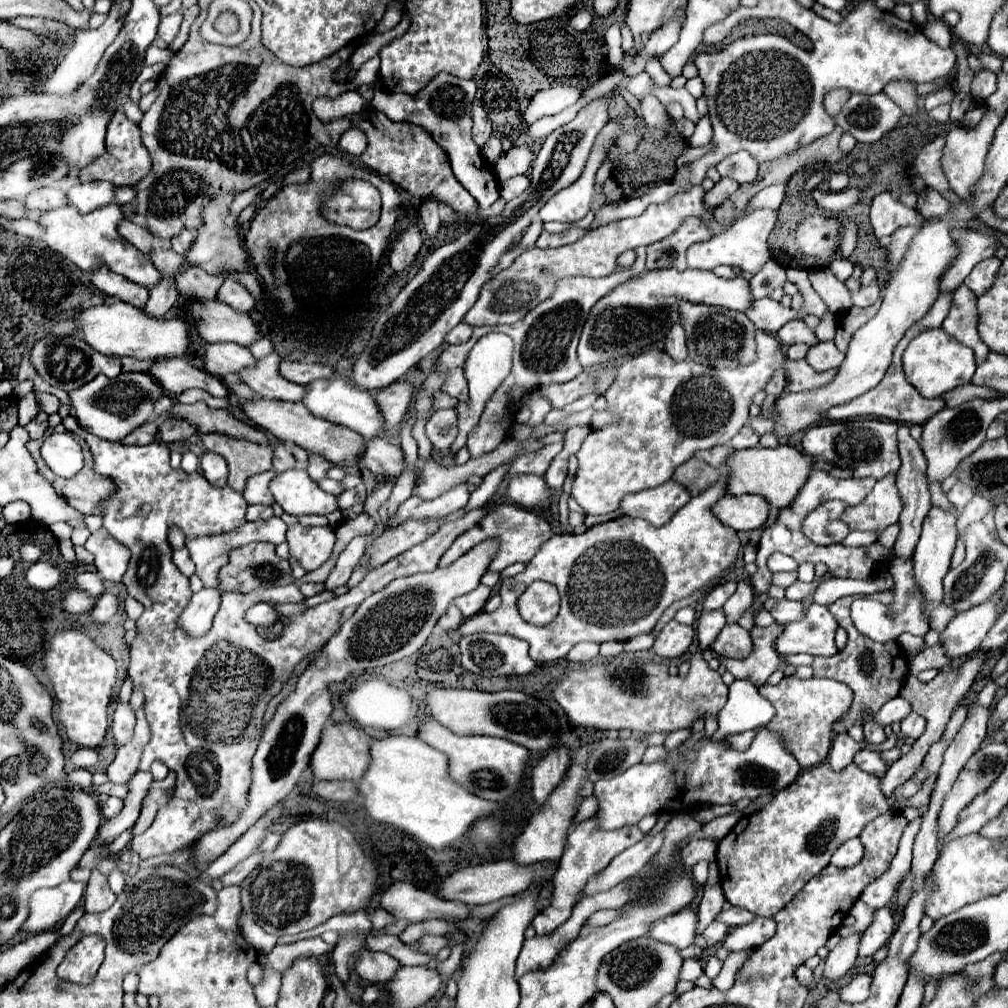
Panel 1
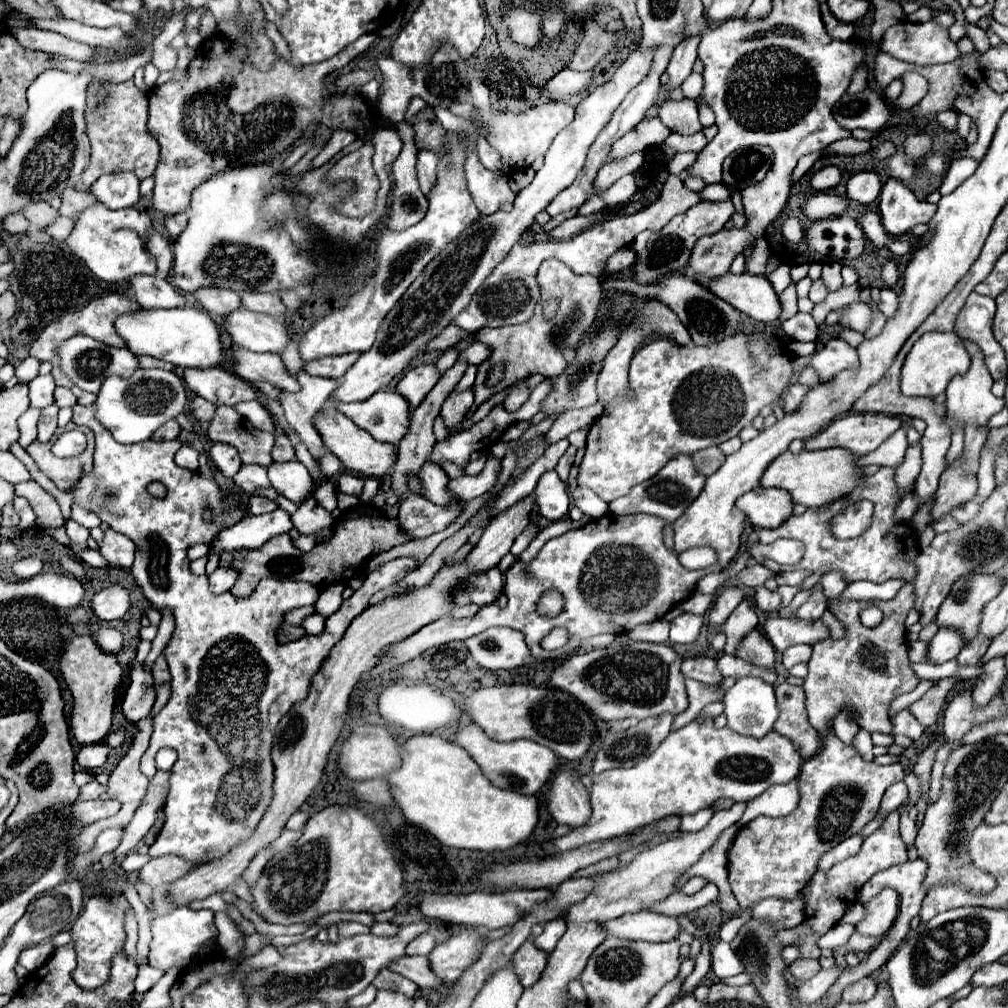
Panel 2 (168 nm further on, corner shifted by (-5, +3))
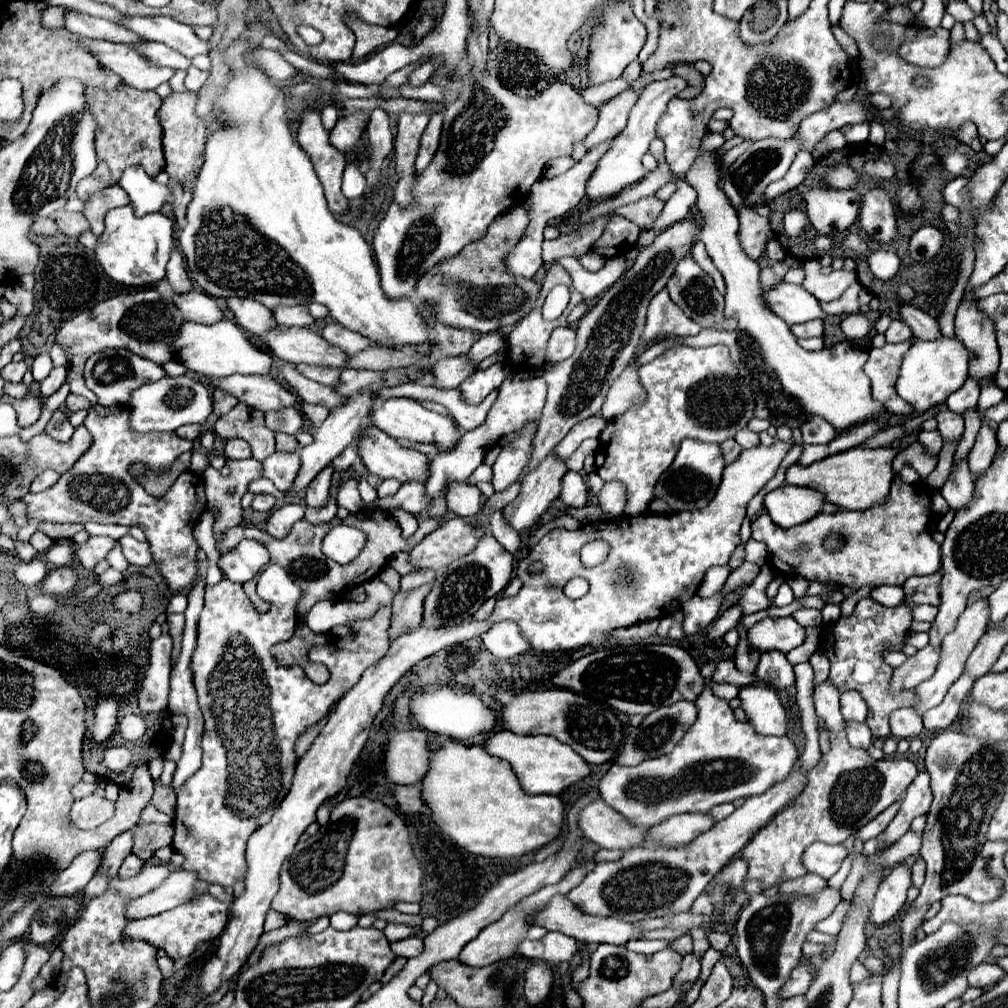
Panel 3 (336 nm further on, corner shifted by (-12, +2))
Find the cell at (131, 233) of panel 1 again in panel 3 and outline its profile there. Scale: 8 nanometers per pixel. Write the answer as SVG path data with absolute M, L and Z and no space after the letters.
M174 251L172 253L172 259L168 261L168 273L166 273L166 279L170 281L174 293L178 295L184 295L184 293L190 293L194 289L192 281L188 279L188 271L186 271L186 263L184 263L184 257Z

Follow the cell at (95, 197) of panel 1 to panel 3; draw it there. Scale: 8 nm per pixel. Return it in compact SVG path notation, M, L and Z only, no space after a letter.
M140 165L128 167L118 185L124 187L124 191L130 195L130 201L136 209L136 215L160 211L160 207L170 197L170 187L160 185L158 181L148 177L144 167L140 167Z

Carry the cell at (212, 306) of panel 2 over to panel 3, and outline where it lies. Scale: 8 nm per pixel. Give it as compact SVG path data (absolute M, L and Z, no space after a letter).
M232 297L232 299L228 299L228 307L234 313L236 323L256 337L260 337L266 331L276 327L272 311L268 307L264 307L262 303L256 303L254 299Z

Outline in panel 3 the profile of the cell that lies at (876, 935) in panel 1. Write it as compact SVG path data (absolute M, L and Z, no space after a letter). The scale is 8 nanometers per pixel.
M904 863L892 865L890 875L882 879L880 889L876 893L876 899L870 911L870 919L868 919L870 923L882 925L898 915L898 911L906 903L906 891L912 885L910 875L912 875L912 869L908 865Z

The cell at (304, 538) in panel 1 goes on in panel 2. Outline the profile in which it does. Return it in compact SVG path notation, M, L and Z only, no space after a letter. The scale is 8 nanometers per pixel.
M311 496L303 504L299 504L297 512L291 516L291 522L299 534L317 536L325 528L333 526L333 516L327 510L323 510L321 506L317 506L317 502Z

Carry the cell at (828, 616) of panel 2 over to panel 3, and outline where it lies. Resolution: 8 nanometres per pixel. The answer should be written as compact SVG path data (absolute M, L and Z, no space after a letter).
M827 603L821 611L823 625L827 627L832 622L836 622L841 616L840 605Z

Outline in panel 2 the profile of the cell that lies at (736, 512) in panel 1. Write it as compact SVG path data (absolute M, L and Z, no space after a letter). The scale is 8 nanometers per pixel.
M755 488L737 498L737 508L749 518L753 526L777 528L791 516L793 502L781 488Z

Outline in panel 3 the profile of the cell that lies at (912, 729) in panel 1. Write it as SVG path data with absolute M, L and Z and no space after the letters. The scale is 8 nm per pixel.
M912 707L894 711L890 715L890 727L892 727L892 735L896 739L912 739L912 737L920 735L920 731L924 729L922 717L916 715L916 709L912 709Z

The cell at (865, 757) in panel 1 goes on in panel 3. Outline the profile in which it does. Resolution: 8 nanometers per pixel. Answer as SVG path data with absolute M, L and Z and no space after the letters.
M846 721L846 739L856 749L868 749L872 745L872 733L868 731L866 723L858 721Z

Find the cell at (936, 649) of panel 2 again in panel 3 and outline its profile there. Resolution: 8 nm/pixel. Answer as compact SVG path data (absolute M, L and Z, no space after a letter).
M926 645L916 655L908 657L904 665L894 669L892 683L890 683L892 687L890 689L894 693L898 693L902 689L914 689L914 687L918 687L922 681L926 681L926 679L930 679L934 675L938 659L940 659L940 649Z

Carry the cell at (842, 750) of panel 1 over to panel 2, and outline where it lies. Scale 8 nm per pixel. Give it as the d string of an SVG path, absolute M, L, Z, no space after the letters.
M841 712L839 718L833 722L833 732L841 742L851 744L855 734L859 732L859 726L849 718L849 712Z

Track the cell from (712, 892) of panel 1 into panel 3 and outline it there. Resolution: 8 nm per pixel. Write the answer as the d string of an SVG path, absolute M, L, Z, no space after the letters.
M704 955L704 957L702 957L702 971L700 971L700 977L698 977L700 983L706 983L710 971L712 971L712 967L714 967L714 963L716 963L718 959L720 959L720 955Z

